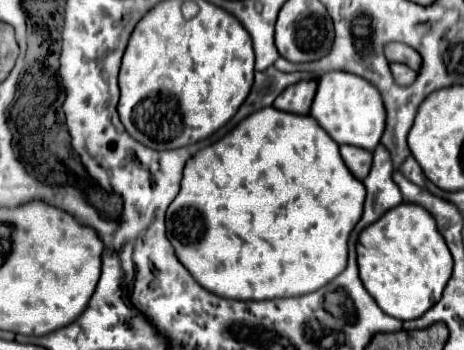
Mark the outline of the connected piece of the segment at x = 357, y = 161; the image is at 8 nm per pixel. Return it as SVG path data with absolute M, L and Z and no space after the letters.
M340 145L340 155L356 179L362 181L370 173L370 167L372 167L370 151L362 147L354 147L354 145Z

